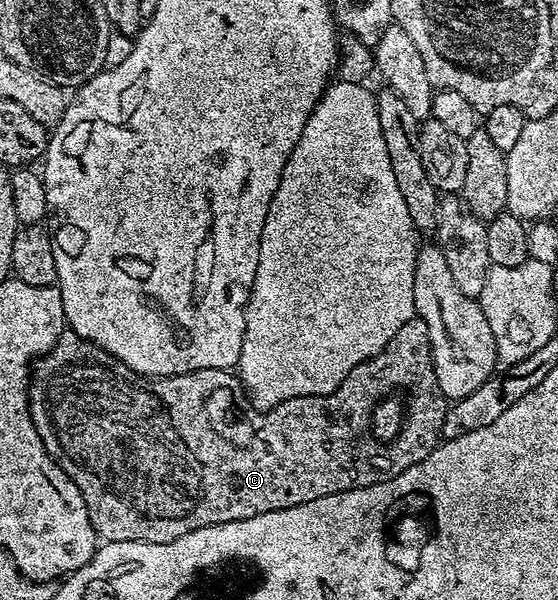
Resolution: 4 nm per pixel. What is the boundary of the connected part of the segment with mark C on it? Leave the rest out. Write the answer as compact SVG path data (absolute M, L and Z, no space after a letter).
M415 316L406 324L402 324L398 332L394 332L394 336L384 345L383 350L358 364L358 368L354 368L354 372L350 372L350 376L346 376L346 380L342 380L342 384L334 392L291 398L266 411L252 405L243 382L231 369L202 368L189 374L148 378L145 374L134 372L129 366L122 364L122 360L110 356L110 352L78 336L71 328L65 329L58 344L54 344L54 348L50 348L50 352L35 363L28 383L28 407L32 413L34 428L38 436L42 436L48 455L60 465L66 476L74 480L74 484L78 484L78 492L82 492L82 500L86 500L90 524L104 542L166 544L170 540L178 540L178 536L186 536L186 532L194 532L210 524L246 520L262 512L294 508L298 504L306 504L322 496L341 494L347 490L366 488L370 484L390 480L398 476L398 472L406 472L410 464L418 464L418 460L426 460L426 456L430 456L430 452L441 441L440 429L449 405L449 399L445 398L444 393L438 388L438 380L434 376L428 329L424 321Z

